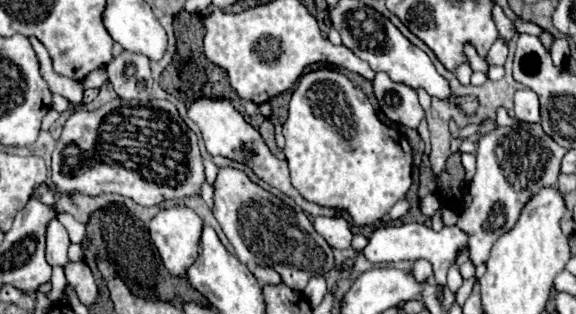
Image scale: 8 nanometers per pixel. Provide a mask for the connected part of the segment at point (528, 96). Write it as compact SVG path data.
M522 88L514 94L514 112L518 120L536 124L540 122L540 106L538 96L530 88Z

